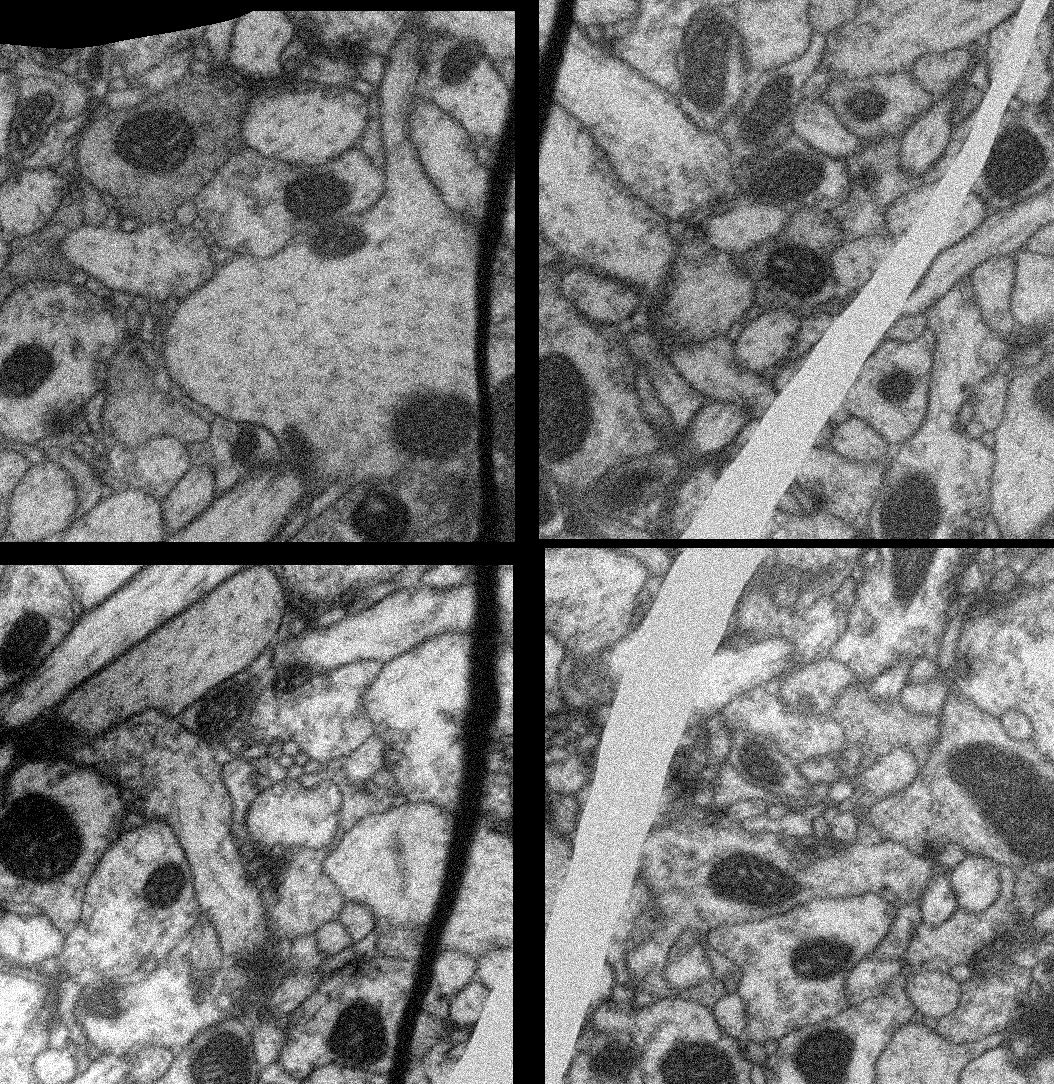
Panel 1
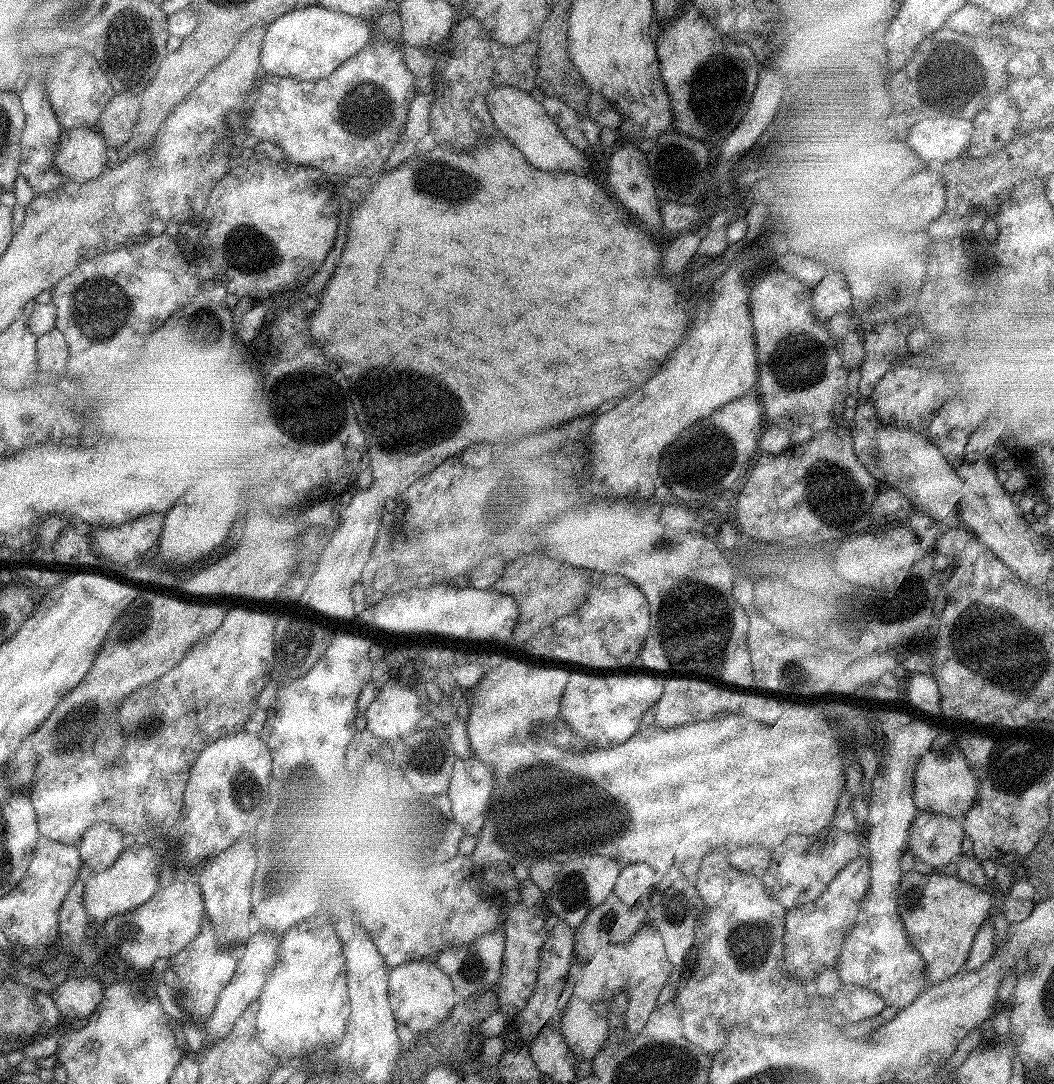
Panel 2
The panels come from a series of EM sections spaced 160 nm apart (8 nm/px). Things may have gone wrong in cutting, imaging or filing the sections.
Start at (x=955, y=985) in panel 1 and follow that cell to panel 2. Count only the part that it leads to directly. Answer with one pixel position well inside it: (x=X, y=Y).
(x=937, y=840)

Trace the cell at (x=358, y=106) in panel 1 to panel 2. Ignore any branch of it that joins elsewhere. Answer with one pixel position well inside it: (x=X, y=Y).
(x=308, y=44)

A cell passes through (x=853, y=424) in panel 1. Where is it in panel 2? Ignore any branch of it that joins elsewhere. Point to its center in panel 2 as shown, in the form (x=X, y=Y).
(x=908, y=399)

